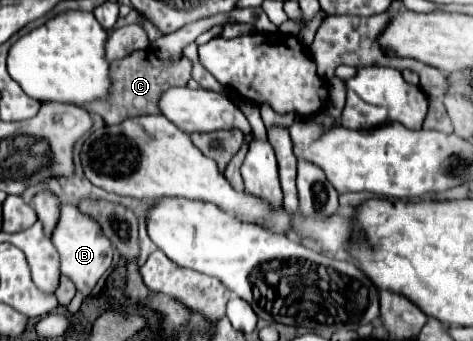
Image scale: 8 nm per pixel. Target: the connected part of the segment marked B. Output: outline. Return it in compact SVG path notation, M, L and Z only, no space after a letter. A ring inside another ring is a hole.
M61 204L61 214L59 214L57 226L51 234L51 240L61 256L61 274L69 276L73 280L73 284L77 286L77 290L81 290L83 294L91 294L93 286L111 268L111 260L113 260L111 242L101 232L99 224L93 222L91 216L79 212L77 206Z

